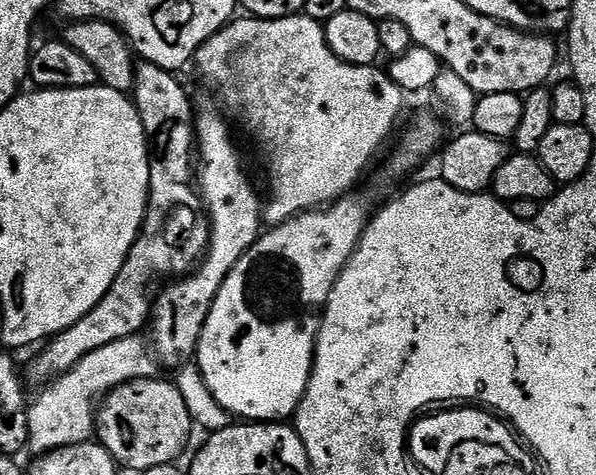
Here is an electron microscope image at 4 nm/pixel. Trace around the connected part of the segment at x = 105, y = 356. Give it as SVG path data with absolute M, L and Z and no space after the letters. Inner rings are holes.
M135 336L116 340L112 344L104 344L104 348L96 348L96 352L88 352L84 360L80 360L68 372L53 379L45 387L46 390L38 399L28 406L28 428L30 429L29 449L41 456L52 450L68 448L81 442L91 441L96 434L96 415L103 398L129 382L141 378L153 378L159 373L159 363L152 353L151 347L142 343L141 337Z

